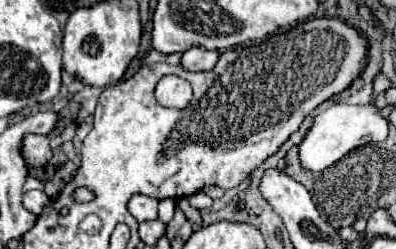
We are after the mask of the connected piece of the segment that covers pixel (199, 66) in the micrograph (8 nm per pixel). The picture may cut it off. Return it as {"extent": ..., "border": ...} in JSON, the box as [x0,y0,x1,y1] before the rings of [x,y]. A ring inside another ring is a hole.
{"extent":[180,48,220,72],"border":[[[190,48],[182,54],[180,66],[188,72],[202,72],[202,70],[212,70],[220,52],[216,50],[204,50],[204,48]]]}

